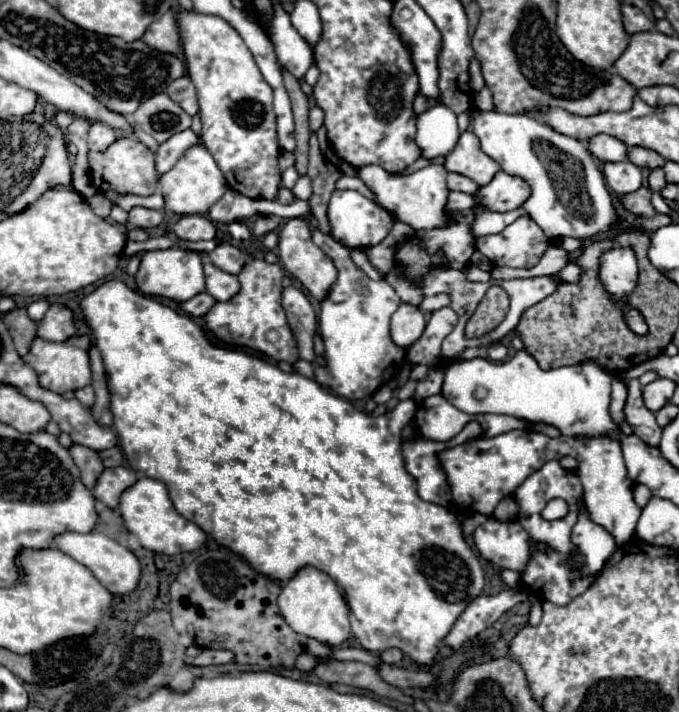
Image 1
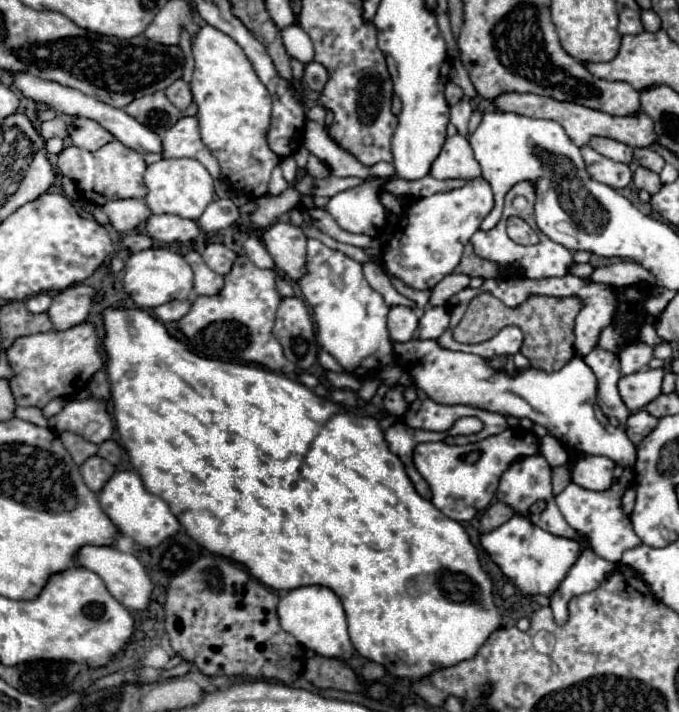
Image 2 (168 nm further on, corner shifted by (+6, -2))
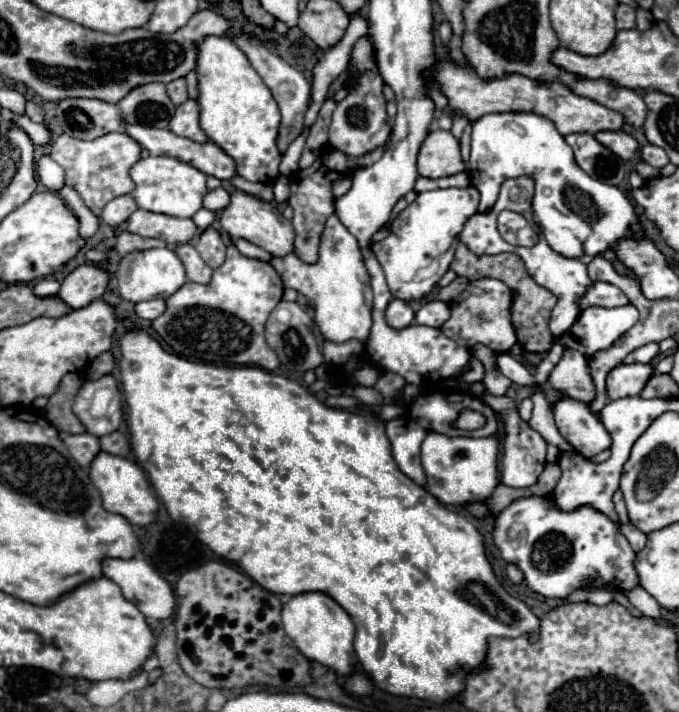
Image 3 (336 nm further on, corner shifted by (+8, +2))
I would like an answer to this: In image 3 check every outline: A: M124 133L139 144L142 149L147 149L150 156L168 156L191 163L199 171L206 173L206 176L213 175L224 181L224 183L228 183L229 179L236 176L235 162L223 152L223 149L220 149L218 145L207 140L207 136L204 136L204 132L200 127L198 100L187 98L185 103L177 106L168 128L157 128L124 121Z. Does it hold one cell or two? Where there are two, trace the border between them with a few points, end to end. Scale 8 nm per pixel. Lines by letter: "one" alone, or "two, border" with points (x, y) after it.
A: two, border (167, 128), (177, 135), (184, 136), (196, 143), (205, 143), (208, 140)

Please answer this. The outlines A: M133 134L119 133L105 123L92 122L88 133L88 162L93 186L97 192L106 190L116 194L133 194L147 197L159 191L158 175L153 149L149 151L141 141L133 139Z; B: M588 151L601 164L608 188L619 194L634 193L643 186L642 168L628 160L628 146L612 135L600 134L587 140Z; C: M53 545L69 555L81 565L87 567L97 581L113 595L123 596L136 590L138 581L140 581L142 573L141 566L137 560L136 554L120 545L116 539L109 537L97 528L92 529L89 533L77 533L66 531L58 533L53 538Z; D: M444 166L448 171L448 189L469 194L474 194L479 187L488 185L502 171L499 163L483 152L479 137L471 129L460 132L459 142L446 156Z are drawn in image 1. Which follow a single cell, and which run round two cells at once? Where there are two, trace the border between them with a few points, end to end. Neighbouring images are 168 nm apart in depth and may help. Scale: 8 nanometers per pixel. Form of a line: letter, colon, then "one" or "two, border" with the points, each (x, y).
A: two, border (121, 136), (106, 149), (90, 152)
B: two, border (628, 160), (605, 162), (601, 165)
C: one
D: two, border (448, 172), (453, 171), (464, 174), (479, 186)

